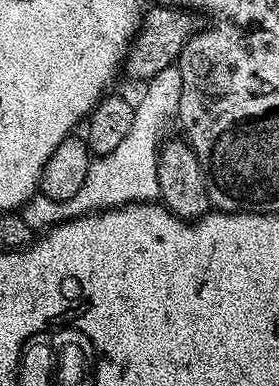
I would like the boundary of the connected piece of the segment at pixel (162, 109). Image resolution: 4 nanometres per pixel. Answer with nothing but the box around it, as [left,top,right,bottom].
[21,65,180,232]

